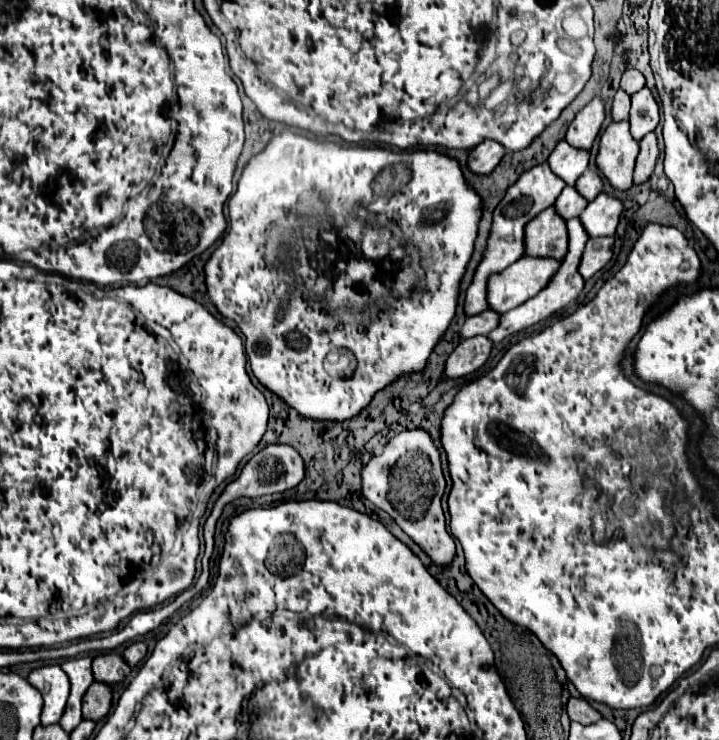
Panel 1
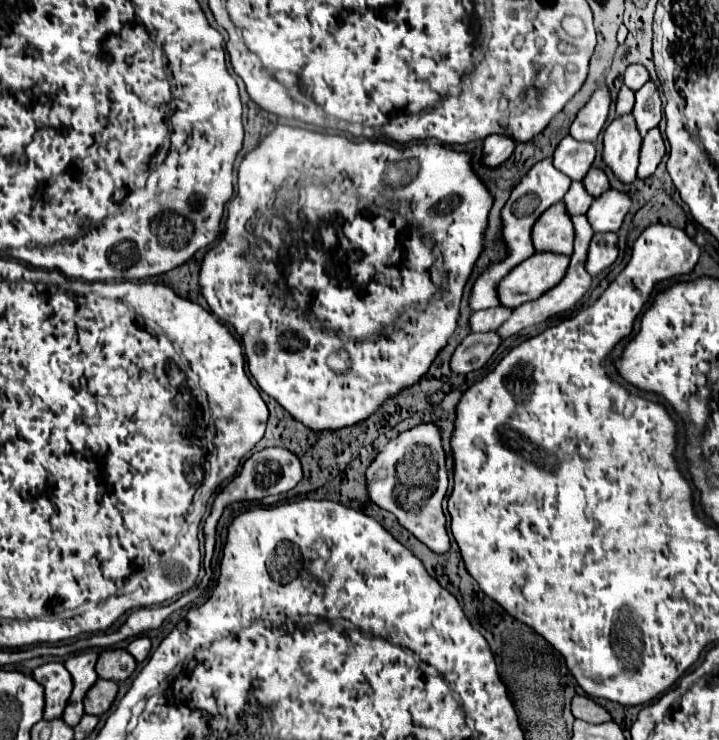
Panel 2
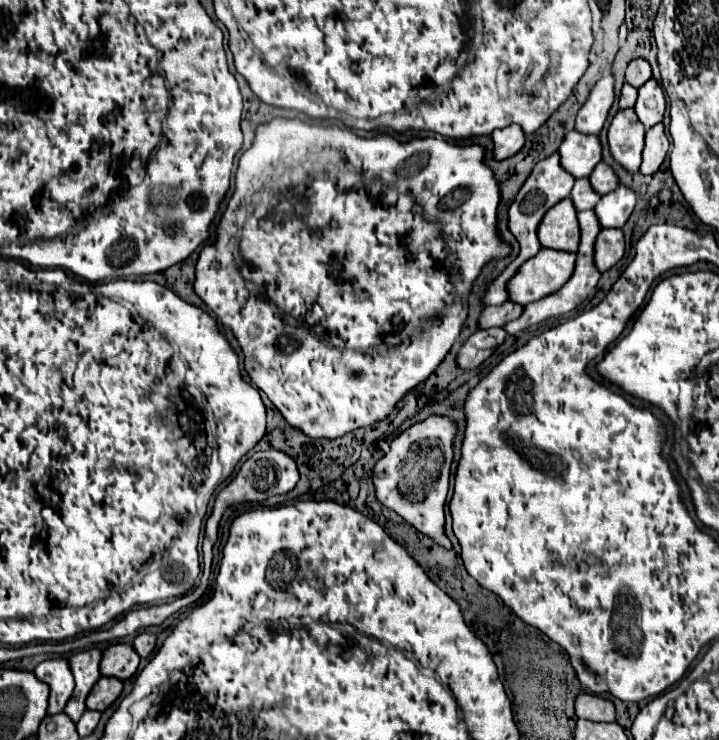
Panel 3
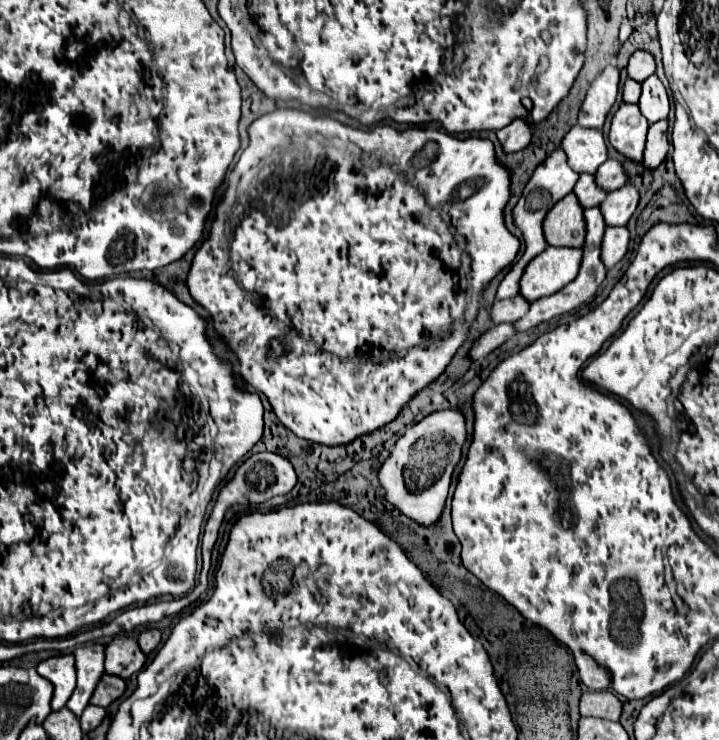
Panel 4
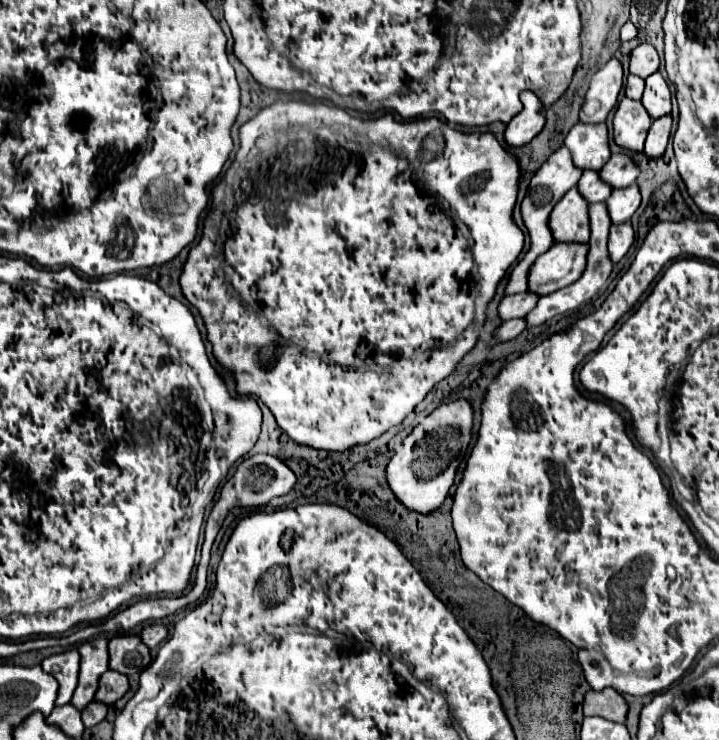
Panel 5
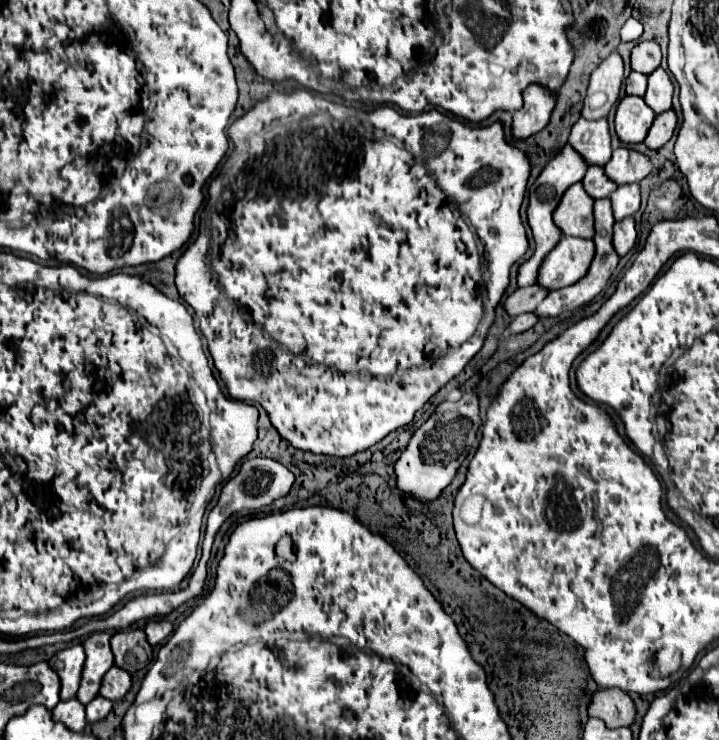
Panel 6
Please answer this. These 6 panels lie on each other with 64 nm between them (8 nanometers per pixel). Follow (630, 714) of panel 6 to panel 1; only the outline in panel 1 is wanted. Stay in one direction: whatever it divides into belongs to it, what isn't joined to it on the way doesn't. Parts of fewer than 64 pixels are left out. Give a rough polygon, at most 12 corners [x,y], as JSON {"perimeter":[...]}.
{"perimeter":[[570,698],[566,710],[572,722],[594,724],[602,714],[584,698]]}

